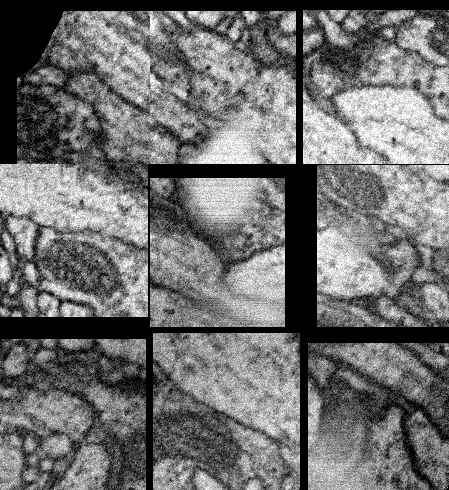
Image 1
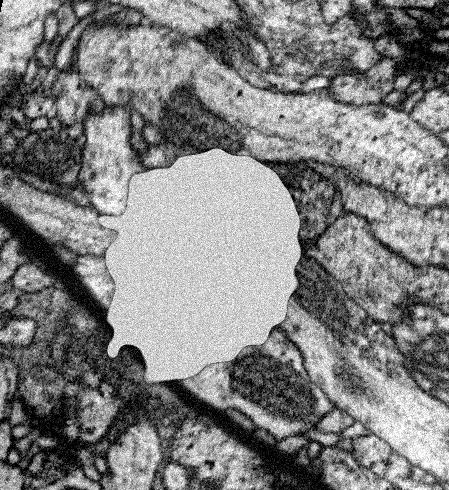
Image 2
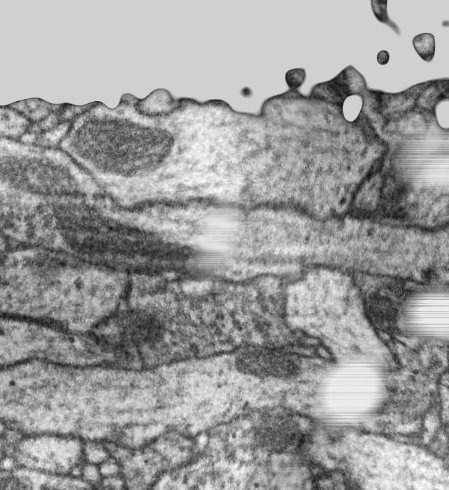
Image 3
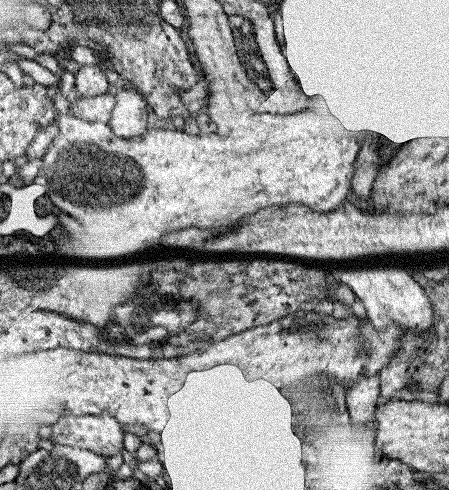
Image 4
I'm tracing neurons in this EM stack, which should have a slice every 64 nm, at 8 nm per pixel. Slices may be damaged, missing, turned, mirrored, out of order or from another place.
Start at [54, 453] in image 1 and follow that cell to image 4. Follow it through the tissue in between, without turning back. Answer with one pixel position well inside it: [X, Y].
[171, 12]

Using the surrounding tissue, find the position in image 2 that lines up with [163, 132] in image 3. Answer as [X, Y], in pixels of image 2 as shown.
[234, 388]

